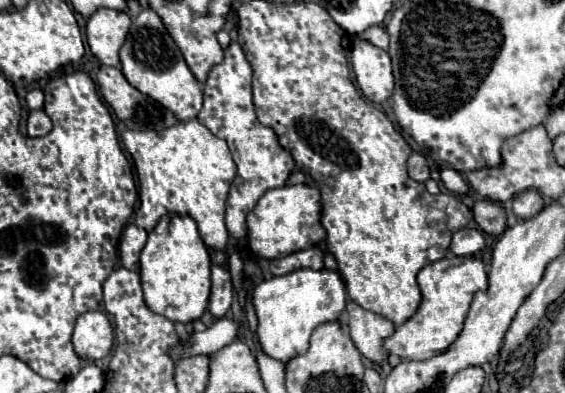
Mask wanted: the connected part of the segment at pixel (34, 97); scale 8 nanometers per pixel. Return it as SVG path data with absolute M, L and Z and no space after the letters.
M31 89L25 97L27 101L27 107L29 109L41 109L43 107L43 91L41 89Z

